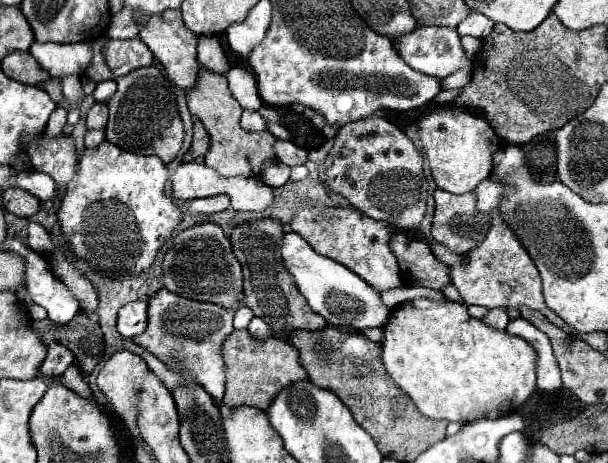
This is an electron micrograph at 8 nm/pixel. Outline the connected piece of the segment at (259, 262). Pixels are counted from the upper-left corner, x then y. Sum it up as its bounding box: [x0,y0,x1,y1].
[229,218,327,338]

